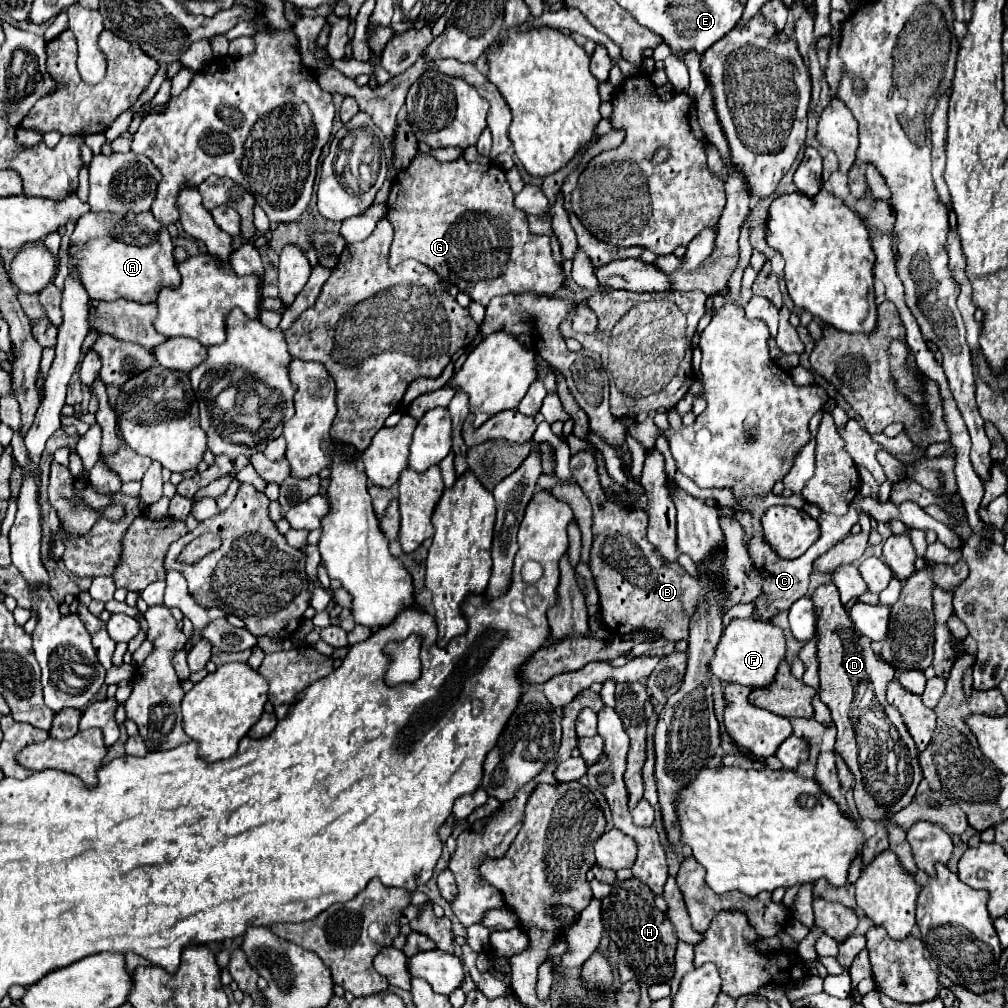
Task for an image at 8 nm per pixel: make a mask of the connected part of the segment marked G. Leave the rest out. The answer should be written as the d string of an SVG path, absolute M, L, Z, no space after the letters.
M418 152L406 170L396 174L392 182L392 194L388 196L388 214L386 218L394 226L394 242L390 246L388 266L396 268L404 260L418 260L436 274L458 286L460 292L466 292L472 300L488 304L494 296L504 294L554 294L564 280L562 270L556 266L550 254L550 238L532 234L528 230L526 212L514 206L514 194L506 182L506 174L496 164L468 164L462 156L452 162L436 162L428 154Z

